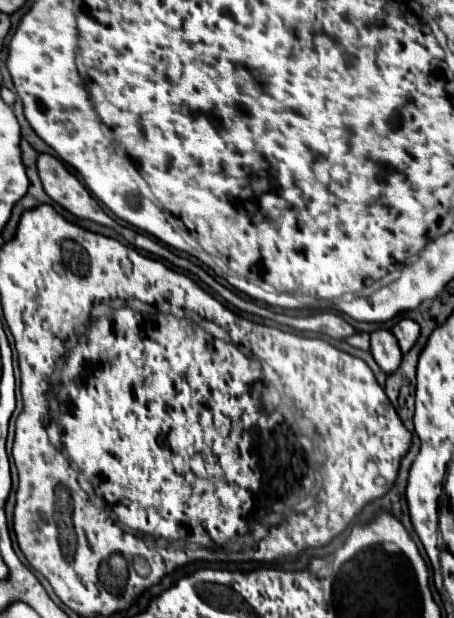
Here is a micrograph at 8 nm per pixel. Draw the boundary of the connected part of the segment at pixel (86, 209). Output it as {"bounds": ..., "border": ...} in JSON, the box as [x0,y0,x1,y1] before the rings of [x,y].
{"bounds":[37,153,105,225],"border":[[[41,153],[37,159],[37,169],[45,193],[55,203],[81,219],[91,219],[105,225],[105,213],[95,201],[95,197],[71,171],[67,171],[67,167],[57,157]]]}

